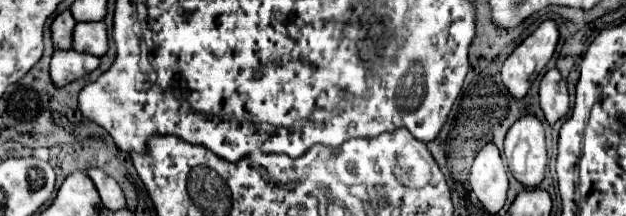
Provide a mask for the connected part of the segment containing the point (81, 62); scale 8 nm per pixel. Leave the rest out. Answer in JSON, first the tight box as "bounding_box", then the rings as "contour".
{"bounding_box":[50,49,100,87],"contour":[[[56,49],[50,61],[50,75],[58,87],[64,87],[66,83],[90,73],[98,65],[100,65],[100,59],[94,55],[82,55],[72,49],[70,51]]]}

